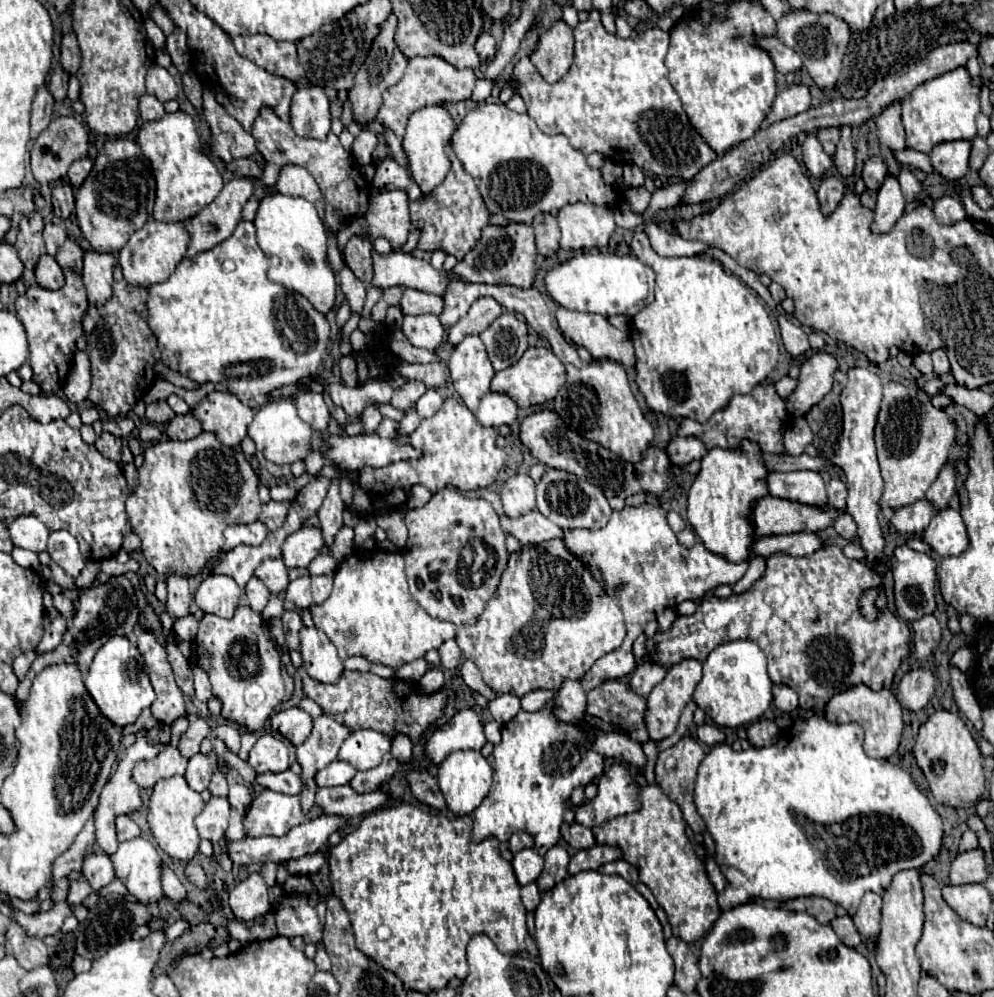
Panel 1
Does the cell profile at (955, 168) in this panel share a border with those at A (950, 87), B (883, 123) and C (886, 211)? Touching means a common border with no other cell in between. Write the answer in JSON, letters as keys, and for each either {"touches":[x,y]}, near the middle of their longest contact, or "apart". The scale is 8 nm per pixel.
{"A":{"touches":[949,140]},"B":"apart","C":"apart"}

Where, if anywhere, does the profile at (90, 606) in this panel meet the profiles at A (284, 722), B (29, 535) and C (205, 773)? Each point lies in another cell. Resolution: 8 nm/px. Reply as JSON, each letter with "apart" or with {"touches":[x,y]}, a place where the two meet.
{"A":"apart","B":"apart","C":"apart"}

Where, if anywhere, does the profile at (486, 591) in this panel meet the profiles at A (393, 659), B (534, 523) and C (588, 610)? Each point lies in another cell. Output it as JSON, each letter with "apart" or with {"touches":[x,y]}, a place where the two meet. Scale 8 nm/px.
{"A":{"touches":[417,600]},"B":{"touches":[501,527]},"C":{"touches":[492,598]}}

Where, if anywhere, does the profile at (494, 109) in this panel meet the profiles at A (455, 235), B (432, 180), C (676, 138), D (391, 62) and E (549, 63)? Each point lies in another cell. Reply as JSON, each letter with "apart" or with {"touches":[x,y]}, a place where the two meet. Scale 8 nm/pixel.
{"A":{"touches":[472,177]},"B":{"touches":[451,135]},"C":{"touches":[573,146]},"D":"apart","E":"apart"}

